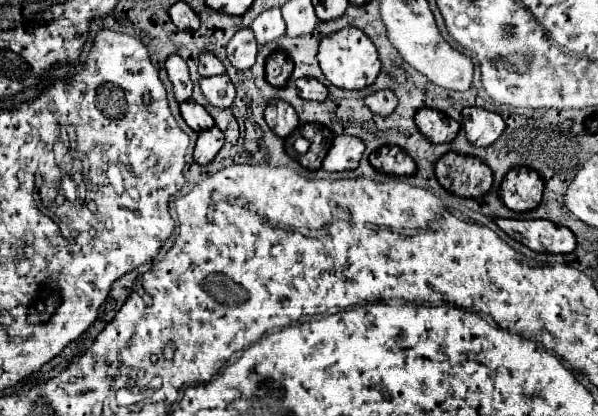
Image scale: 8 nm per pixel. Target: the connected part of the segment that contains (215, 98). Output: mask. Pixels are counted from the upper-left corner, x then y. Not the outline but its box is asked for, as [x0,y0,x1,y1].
[200,74,234,108]

